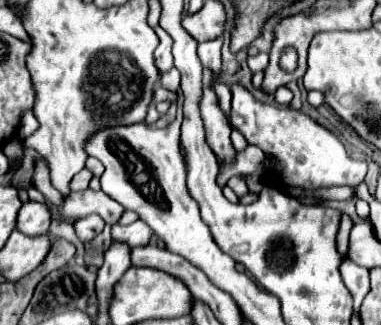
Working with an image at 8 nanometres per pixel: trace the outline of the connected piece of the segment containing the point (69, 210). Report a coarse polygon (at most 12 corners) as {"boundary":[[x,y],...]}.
{"boundary":[[90,188],[70,192],[56,206],[58,222],[98,214],[110,226],[122,204]]}

